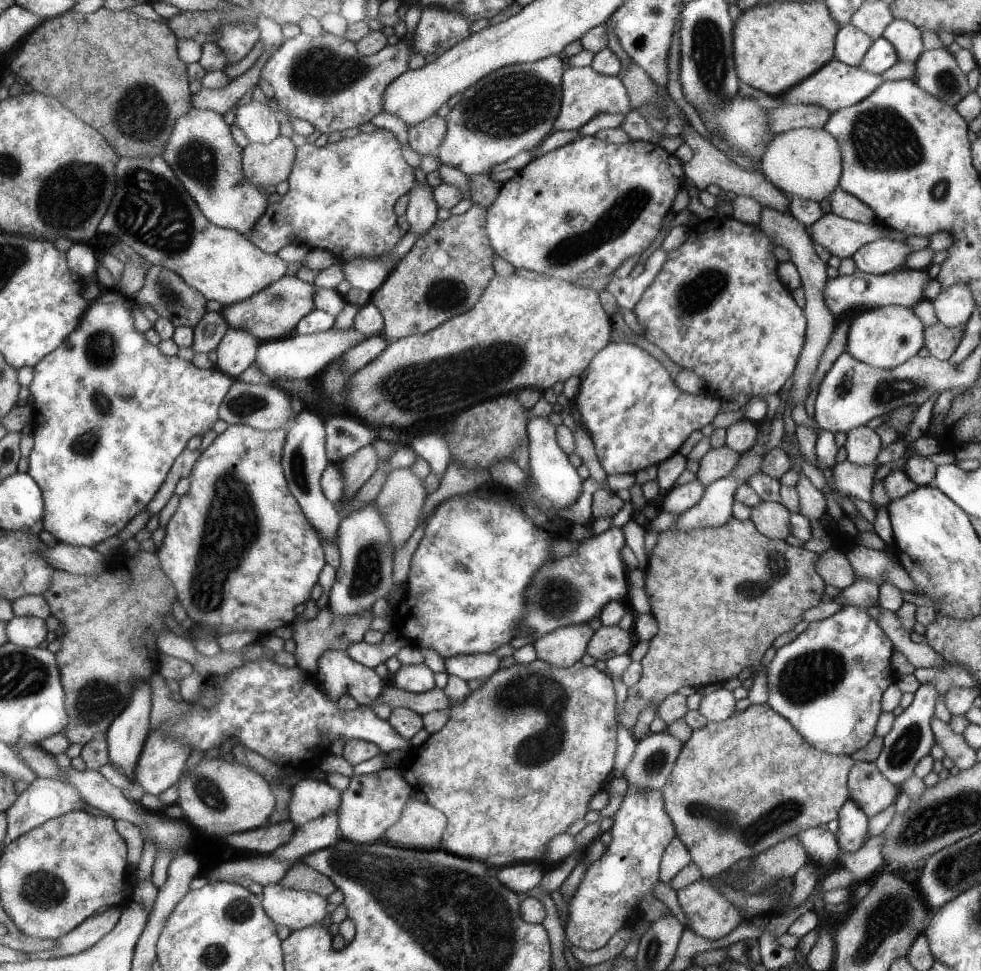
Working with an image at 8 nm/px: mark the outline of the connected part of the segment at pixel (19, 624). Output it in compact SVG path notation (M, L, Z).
M15 616L8 629L11 642L23 647L45 646L50 632L48 622L40 617Z

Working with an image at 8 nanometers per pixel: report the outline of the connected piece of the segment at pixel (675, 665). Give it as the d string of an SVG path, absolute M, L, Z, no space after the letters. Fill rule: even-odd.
M734 516L721 527L700 527L689 531L677 531L674 527L669 527L658 535L657 542L652 548L650 562L645 572L645 584L643 589L646 591L648 600L650 601L651 614L656 618L659 624L656 636L652 638L646 655L641 660L643 671L641 679L632 686L627 687L627 698L624 702L620 721L628 729L636 726L638 717L641 715L642 708L649 703L655 703L660 706L661 702L670 695L676 693L681 686L690 686L690 688L704 688L709 684L722 683L724 685L733 685L738 674L744 668L754 667L753 676L760 670L762 657L764 653L773 646L778 636L788 632L802 621L804 612L809 608L815 607L821 603L824 594L825 581L822 580L820 574L816 570L816 562L820 559L818 554L807 551L802 547L794 547L783 540L771 539L764 536L750 518L747 520L738 520Z

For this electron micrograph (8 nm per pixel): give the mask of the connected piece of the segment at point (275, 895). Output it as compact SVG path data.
M280 883L263 888L262 904L278 927L288 927L291 931L322 922L328 914L326 897L312 891L284 888Z

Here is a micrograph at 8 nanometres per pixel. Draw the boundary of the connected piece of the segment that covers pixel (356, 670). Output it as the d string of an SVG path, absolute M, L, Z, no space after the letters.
M326 651L318 659L318 666L315 675L318 686L334 701L346 694L360 706L368 706L387 683L374 669L355 661L346 651Z

